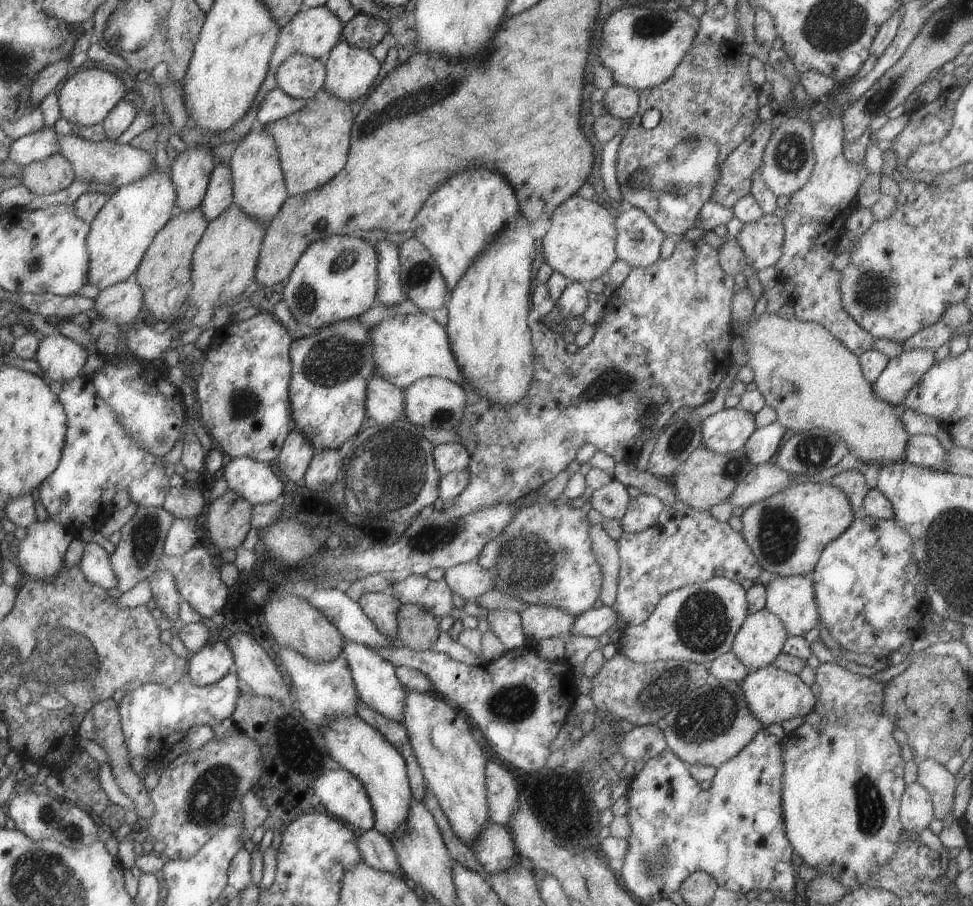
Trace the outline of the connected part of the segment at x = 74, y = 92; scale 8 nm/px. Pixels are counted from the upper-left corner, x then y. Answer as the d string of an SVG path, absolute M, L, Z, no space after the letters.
M97 68L79 70L67 80L57 97L60 117L67 122L78 124L79 127L88 127L102 122L105 115L119 100L123 99L125 92L121 79L109 71Z

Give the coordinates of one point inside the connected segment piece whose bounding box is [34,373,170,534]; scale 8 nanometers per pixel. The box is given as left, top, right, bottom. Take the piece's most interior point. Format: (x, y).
(97, 459)

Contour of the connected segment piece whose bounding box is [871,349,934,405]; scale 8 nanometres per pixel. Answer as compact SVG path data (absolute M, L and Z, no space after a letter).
M931 350L902 351L889 358L883 372L871 384L871 390L890 405L900 405L909 389L933 366L933 361Z

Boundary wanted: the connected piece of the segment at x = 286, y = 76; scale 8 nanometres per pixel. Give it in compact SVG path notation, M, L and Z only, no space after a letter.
M291 54L281 62L274 72L277 87L294 99L313 99L319 88L323 87L325 67L321 60Z

